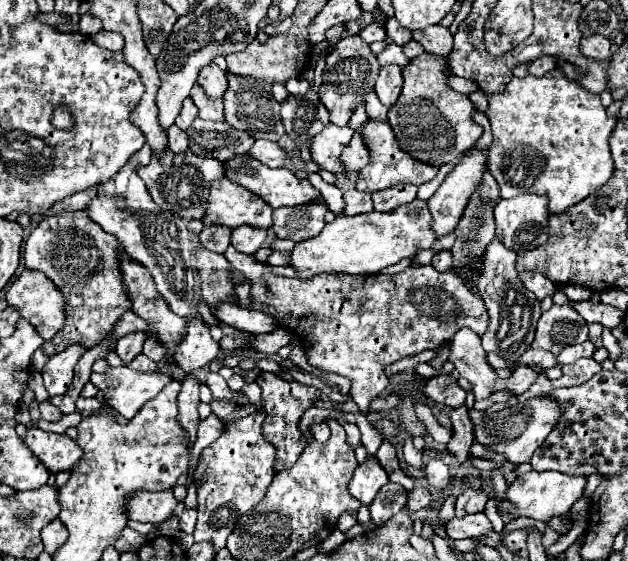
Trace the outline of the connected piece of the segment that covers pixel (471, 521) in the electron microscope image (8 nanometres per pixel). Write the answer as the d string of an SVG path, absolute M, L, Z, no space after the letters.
M484 513L464 515L464 517L452 517L444 523L444 531L450 539L466 539L466 537L480 537L488 531L492 531L492 523Z

